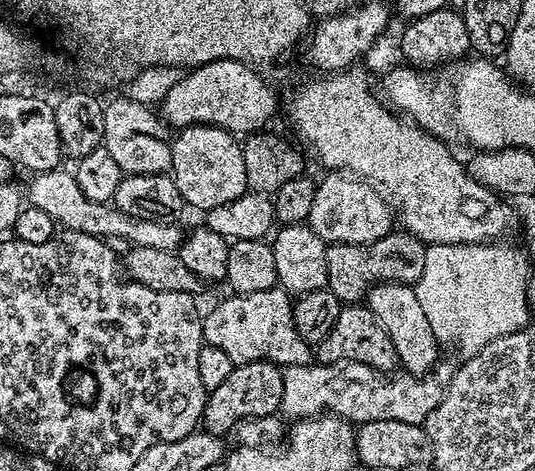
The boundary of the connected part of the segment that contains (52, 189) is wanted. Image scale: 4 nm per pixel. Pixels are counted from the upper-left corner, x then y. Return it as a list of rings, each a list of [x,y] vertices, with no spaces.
[[[65,168],[52,169],[50,172],[37,174],[28,189],[26,189],[27,202],[36,207],[40,207],[42,211],[46,211],[53,219],[57,221],[64,229],[77,230],[80,233],[92,234],[101,239],[113,239],[112,237],[127,237],[128,243],[132,245],[155,247],[158,250],[170,250],[177,252],[181,243],[185,239],[185,232],[179,224],[163,224],[161,221],[134,219],[128,216],[113,204],[107,202],[96,202],[86,199],[86,195],[82,194],[82,189],[77,183],[75,174]]]

